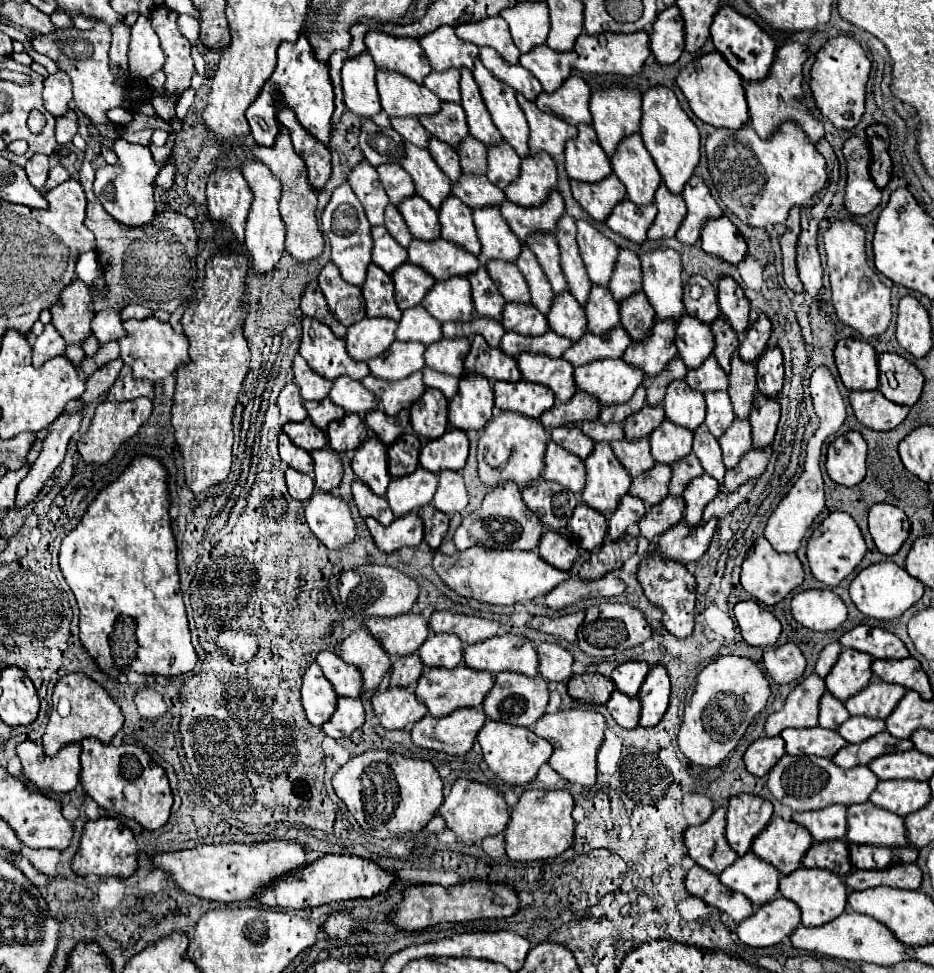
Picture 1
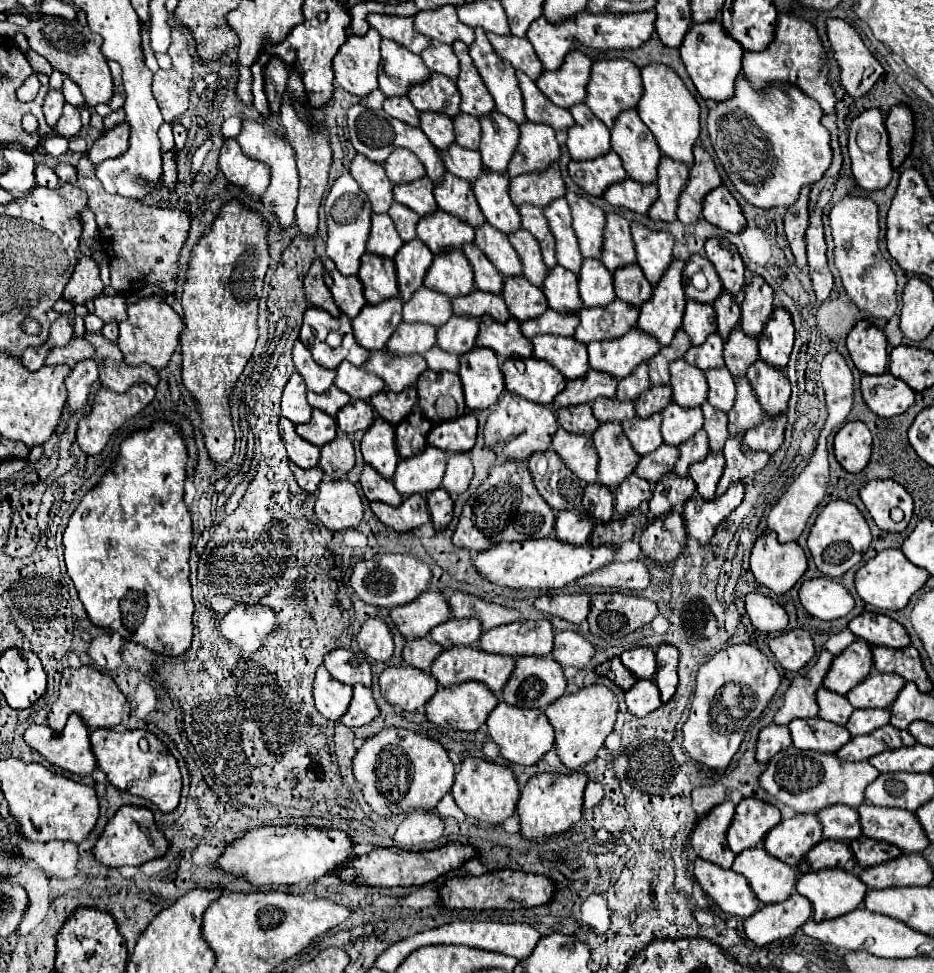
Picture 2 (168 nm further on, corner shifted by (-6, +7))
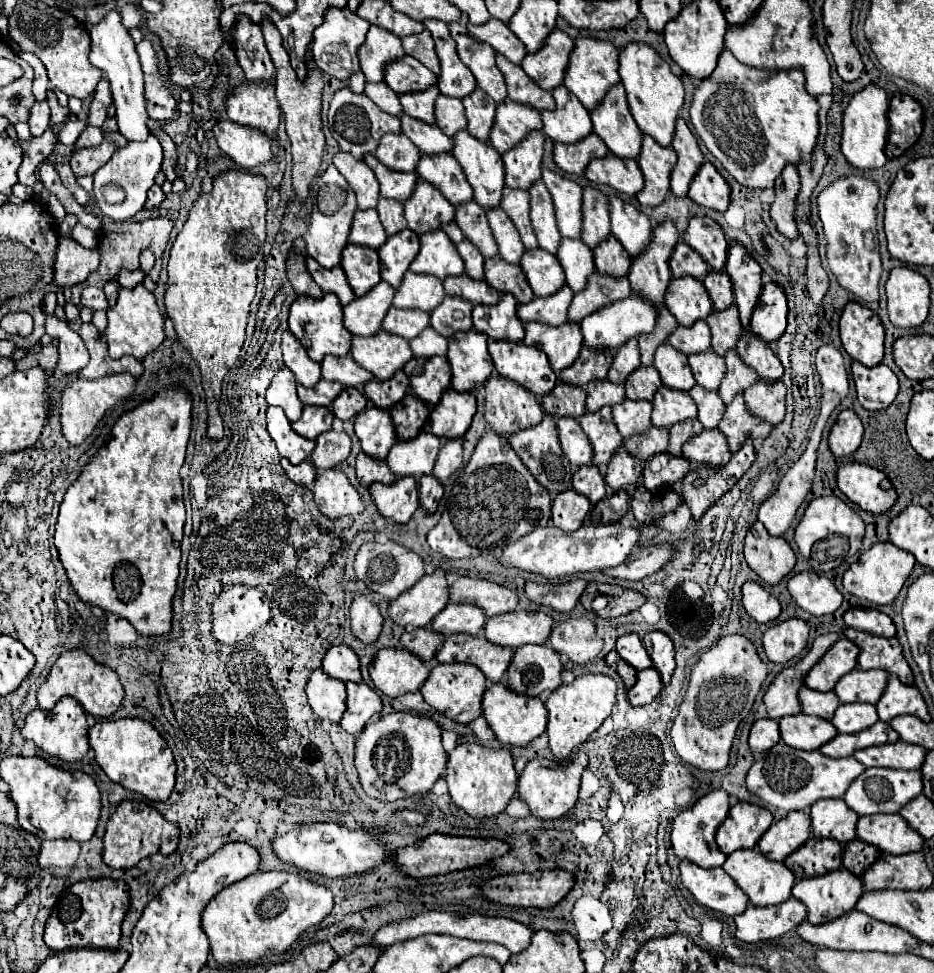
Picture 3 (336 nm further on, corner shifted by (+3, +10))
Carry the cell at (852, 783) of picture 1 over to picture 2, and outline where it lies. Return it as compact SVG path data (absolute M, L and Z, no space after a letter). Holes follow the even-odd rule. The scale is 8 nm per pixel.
M789 746L767 762L767 768L759 778L759 786L787 804L795 814L817 814L831 804L847 804L851 808L861 806L865 788L877 776L879 770L871 768L869 762L843 762L835 754L799 750L795 746Z

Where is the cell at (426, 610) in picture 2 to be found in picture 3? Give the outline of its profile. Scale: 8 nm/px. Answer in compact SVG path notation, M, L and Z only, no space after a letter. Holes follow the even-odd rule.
M436 569L432 575L424 575L414 587L410 587L398 599L394 599L388 607L388 615L396 625L402 627L426 627L446 605L448 605L446 573L442 569Z

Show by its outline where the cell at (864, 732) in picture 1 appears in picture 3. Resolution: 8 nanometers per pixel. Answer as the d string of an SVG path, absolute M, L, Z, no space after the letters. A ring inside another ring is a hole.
M850 703L840 705L832 717L838 733L858 733L866 727L872 727L878 721L876 707L870 703Z

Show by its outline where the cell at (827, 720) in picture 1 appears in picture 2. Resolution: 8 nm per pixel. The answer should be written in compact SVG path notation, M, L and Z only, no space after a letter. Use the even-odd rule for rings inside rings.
M827 688L817 690L817 704L819 704L819 718L841 724L841 726L847 724L849 716L855 710L845 696L839 696Z

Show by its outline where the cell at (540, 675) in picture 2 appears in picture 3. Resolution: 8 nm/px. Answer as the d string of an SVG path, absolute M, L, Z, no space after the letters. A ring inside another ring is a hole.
M522 645L514 651L506 671L506 685L514 693L542 697L562 685L560 655L548 645Z

